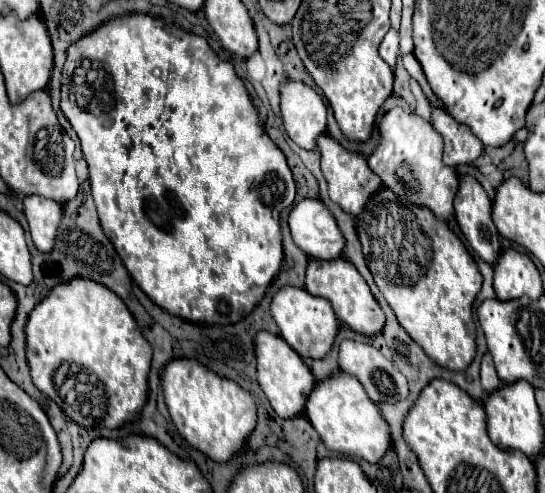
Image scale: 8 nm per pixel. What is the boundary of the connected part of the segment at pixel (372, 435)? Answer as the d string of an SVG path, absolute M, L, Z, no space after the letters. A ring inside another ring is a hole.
M341 371L337 375L331 375L331 377L319 381L315 385L315 389L311 391L311 395L307 397L305 415L307 415L309 423L315 427L315 431L319 433L325 447L333 453L361 457L369 463L377 463L383 457L383 453L387 451L387 447L391 445L385 419L381 417L381 413L377 411L373 401L369 401L365 389L361 389L361 383L357 381L357 377L353 377L349 373Z

